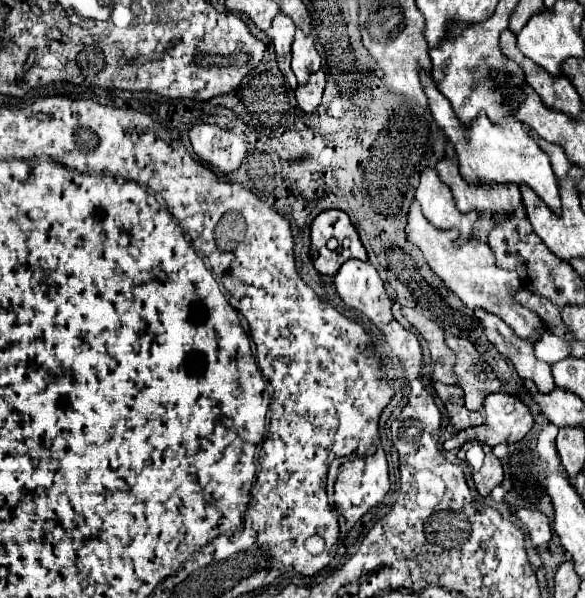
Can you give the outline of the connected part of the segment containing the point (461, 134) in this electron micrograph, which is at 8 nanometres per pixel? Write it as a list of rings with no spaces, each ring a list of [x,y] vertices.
[[[423,75],[423,89],[429,99],[429,107],[433,113],[435,123],[447,133],[451,139],[457,161],[459,161],[459,171],[467,183],[525,183],[529,185],[545,203],[547,207],[555,213],[561,215],[561,197],[559,197],[559,187],[557,187],[557,177],[551,169],[551,163],[547,159],[547,153],[543,153],[537,143],[529,137],[529,133],[523,131],[523,123],[507,117],[499,125],[491,123],[487,115],[479,115],[471,127],[463,127],[459,119],[455,119],[455,113],[451,111],[451,105],[443,97],[443,93],[437,91],[431,75]]]

